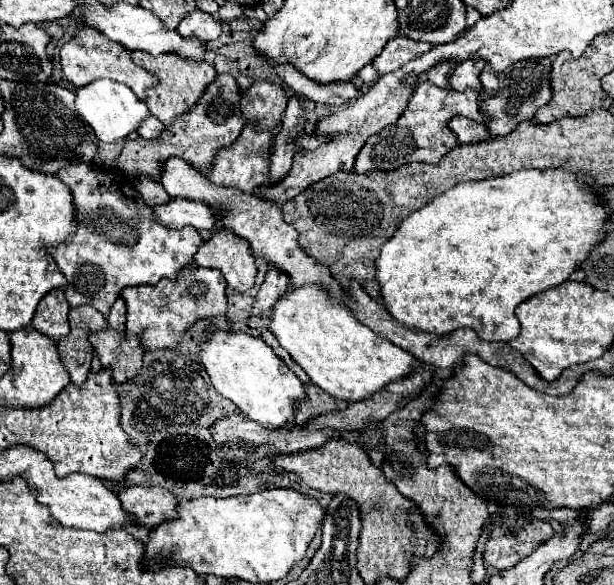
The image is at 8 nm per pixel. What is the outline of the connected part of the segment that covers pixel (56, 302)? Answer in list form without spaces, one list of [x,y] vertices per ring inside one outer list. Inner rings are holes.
[[[55,289],[47,293],[37,305],[31,327],[35,327],[35,331],[47,335],[53,341],[65,339],[69,333],[69,323],[67,323],[69,309],[71,307],[65,299],[65,293],[61,289]]]

